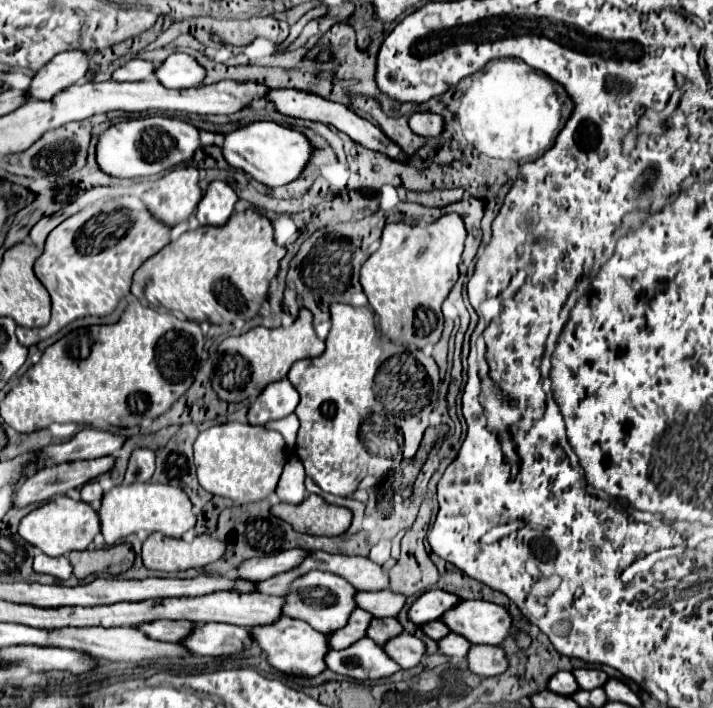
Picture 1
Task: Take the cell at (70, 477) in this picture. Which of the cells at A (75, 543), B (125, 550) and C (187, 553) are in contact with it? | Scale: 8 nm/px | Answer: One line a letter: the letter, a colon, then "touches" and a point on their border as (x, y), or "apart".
A: touches (53, 497)
B: apart
C: apart

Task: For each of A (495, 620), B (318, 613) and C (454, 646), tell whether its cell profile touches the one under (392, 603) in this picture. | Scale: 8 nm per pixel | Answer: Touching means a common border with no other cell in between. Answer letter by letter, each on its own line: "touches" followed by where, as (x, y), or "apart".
A: apart
B: touches (355, 599)
C: apart

